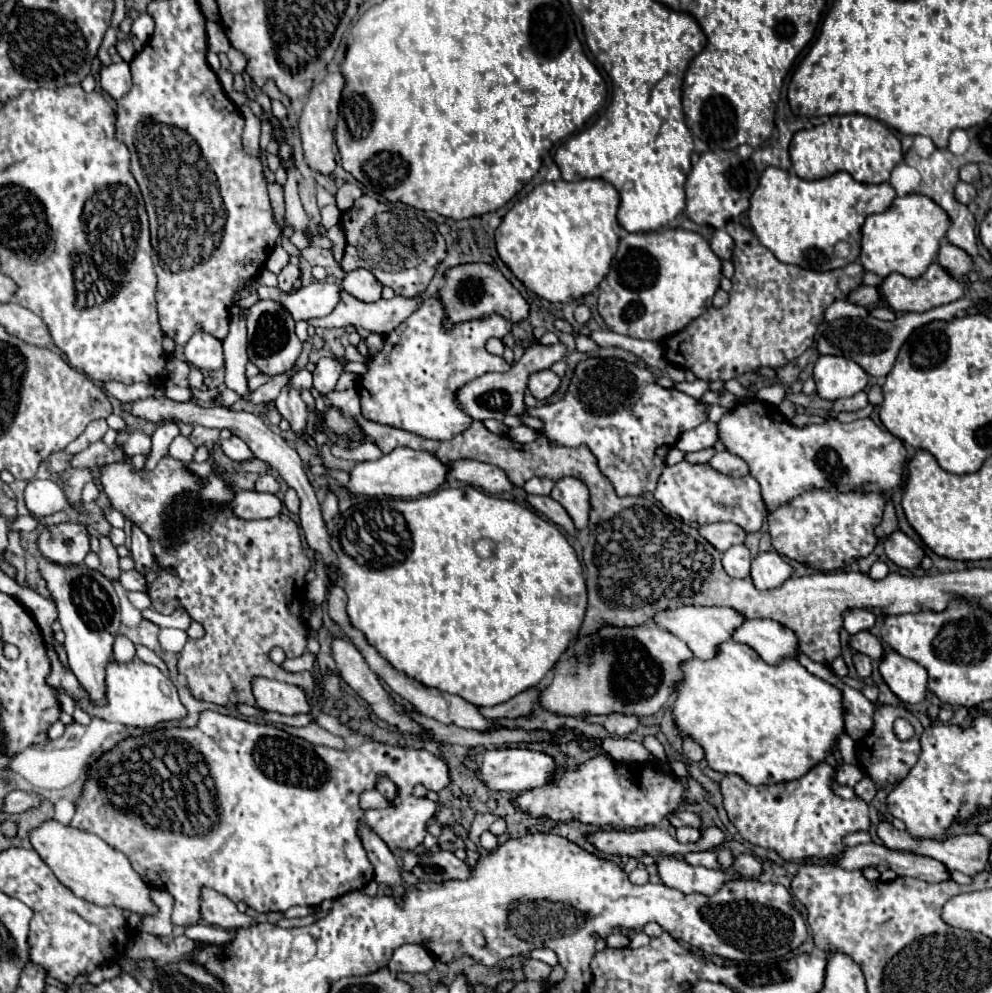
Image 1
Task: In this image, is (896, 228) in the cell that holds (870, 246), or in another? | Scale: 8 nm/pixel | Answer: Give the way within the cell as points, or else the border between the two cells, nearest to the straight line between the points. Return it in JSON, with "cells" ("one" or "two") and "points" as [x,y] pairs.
{"cells":"one","points":[[882,238]]}

